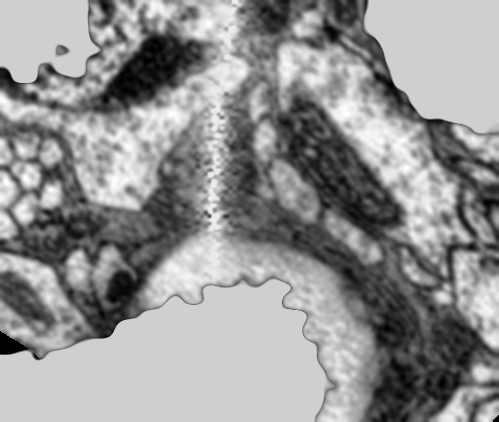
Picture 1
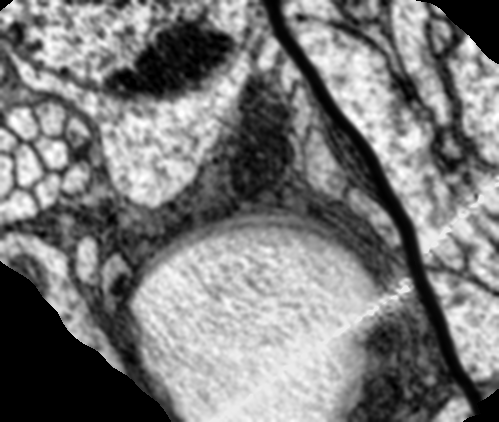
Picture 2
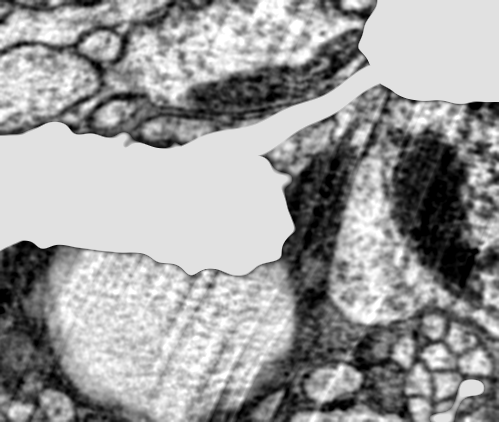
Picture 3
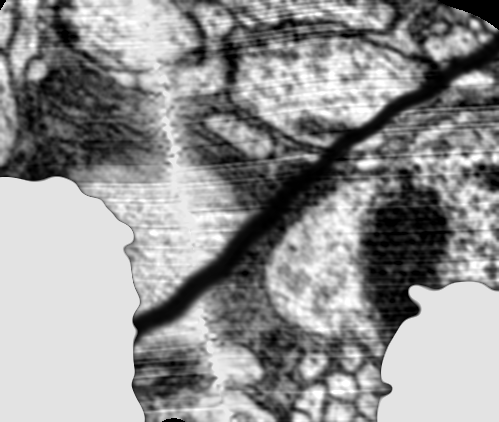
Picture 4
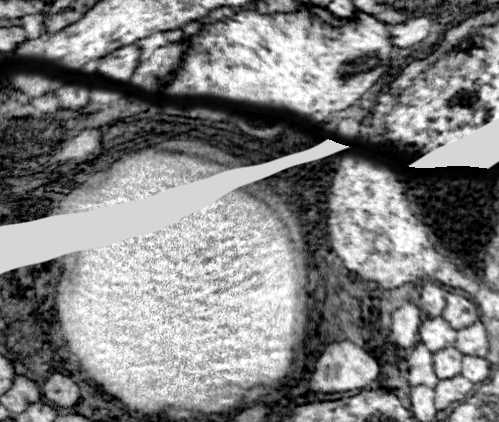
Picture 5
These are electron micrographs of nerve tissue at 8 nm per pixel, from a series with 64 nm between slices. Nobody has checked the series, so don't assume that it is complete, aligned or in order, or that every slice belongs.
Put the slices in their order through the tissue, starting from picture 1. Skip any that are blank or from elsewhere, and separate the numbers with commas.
1, 2, 3, 4, 5

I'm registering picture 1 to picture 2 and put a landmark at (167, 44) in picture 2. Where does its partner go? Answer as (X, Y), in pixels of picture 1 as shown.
(149, 47)

